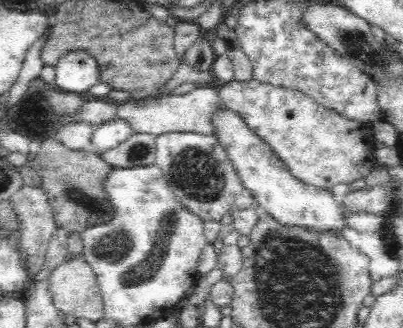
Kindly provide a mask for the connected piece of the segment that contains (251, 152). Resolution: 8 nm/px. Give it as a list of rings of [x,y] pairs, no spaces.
[[[225,106],[216,111],[214,115],[216,138],[231,164],[235,167],[243,187],[253,195],[254,205],[259,211],[272,216],[282,226],[300,227],[314,232],[341,233],[345,226],[345,211],[334,200],[330,190],[320,189],[306,185],[290,173],[288,167],[276,157],[272,148],[252,131],[248,124],[235,111],[226,109]]]

